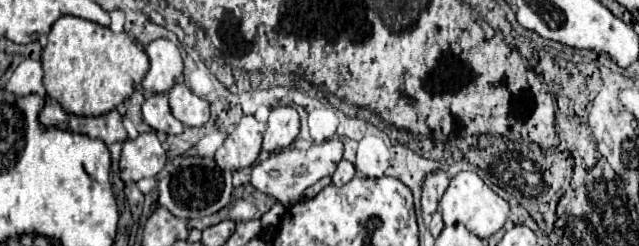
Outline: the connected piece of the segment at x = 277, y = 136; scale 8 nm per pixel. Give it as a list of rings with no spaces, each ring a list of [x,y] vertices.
[[[280,106],[270,112],[268,130],[264,134],[262,148],[266,152],[276,152],[288,148],[300,132],[300,116],[292,106]]]

